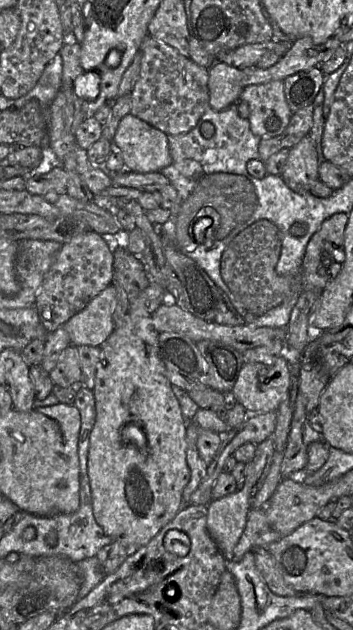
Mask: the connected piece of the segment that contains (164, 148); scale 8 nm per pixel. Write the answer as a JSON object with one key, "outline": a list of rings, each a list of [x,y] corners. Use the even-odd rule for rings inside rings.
{"outline":[[[131,113],[120,121],[113,145],[122,152],[125,170],[159,172],[173,161],[168,135]]]}

